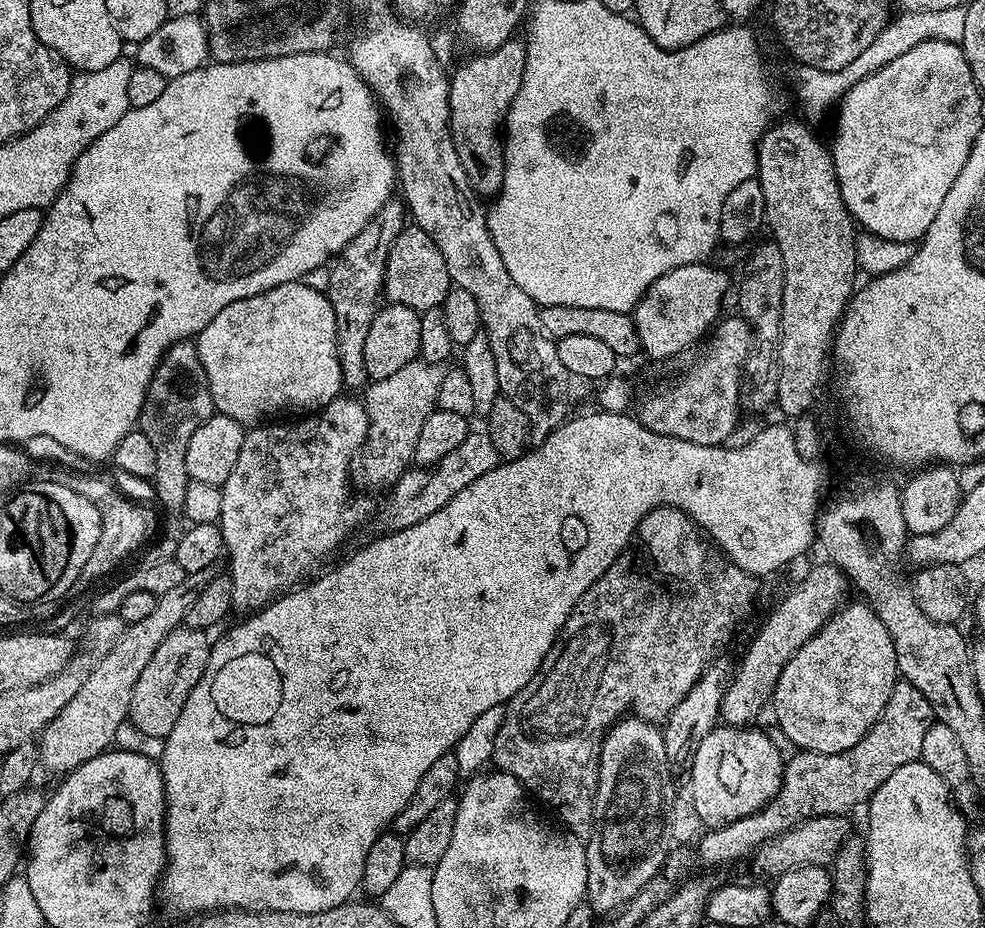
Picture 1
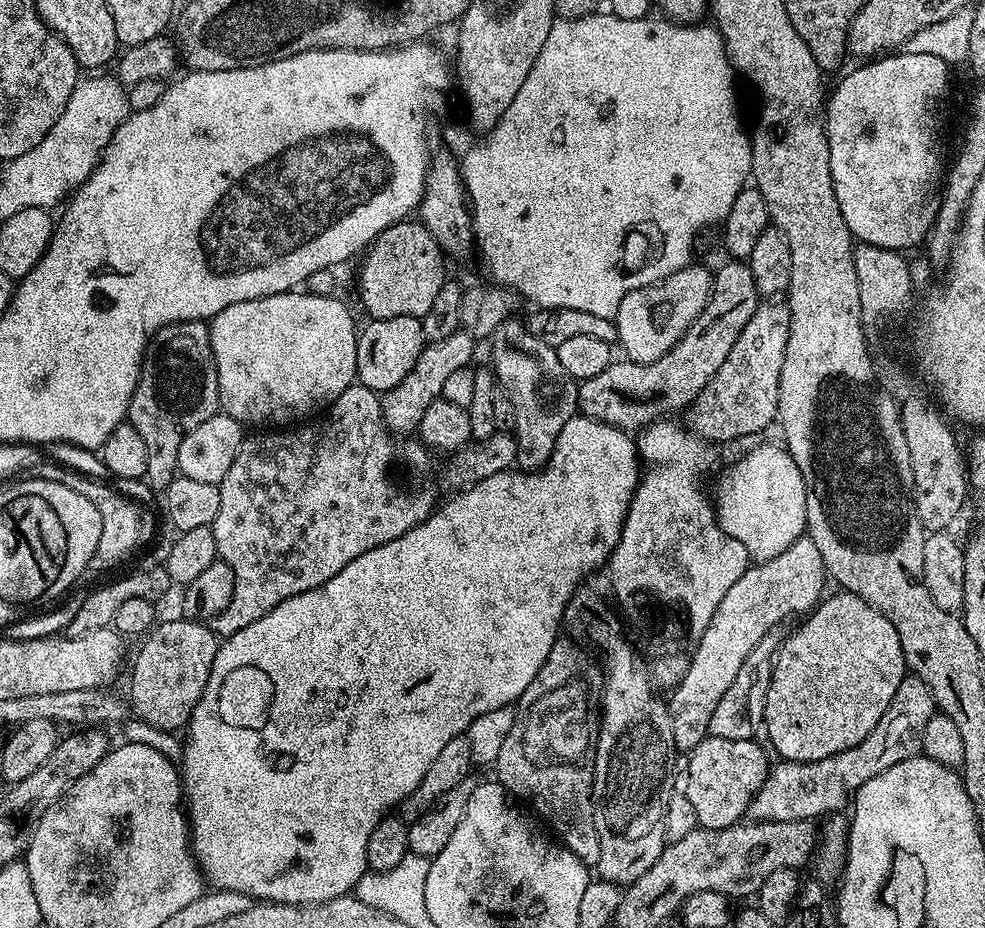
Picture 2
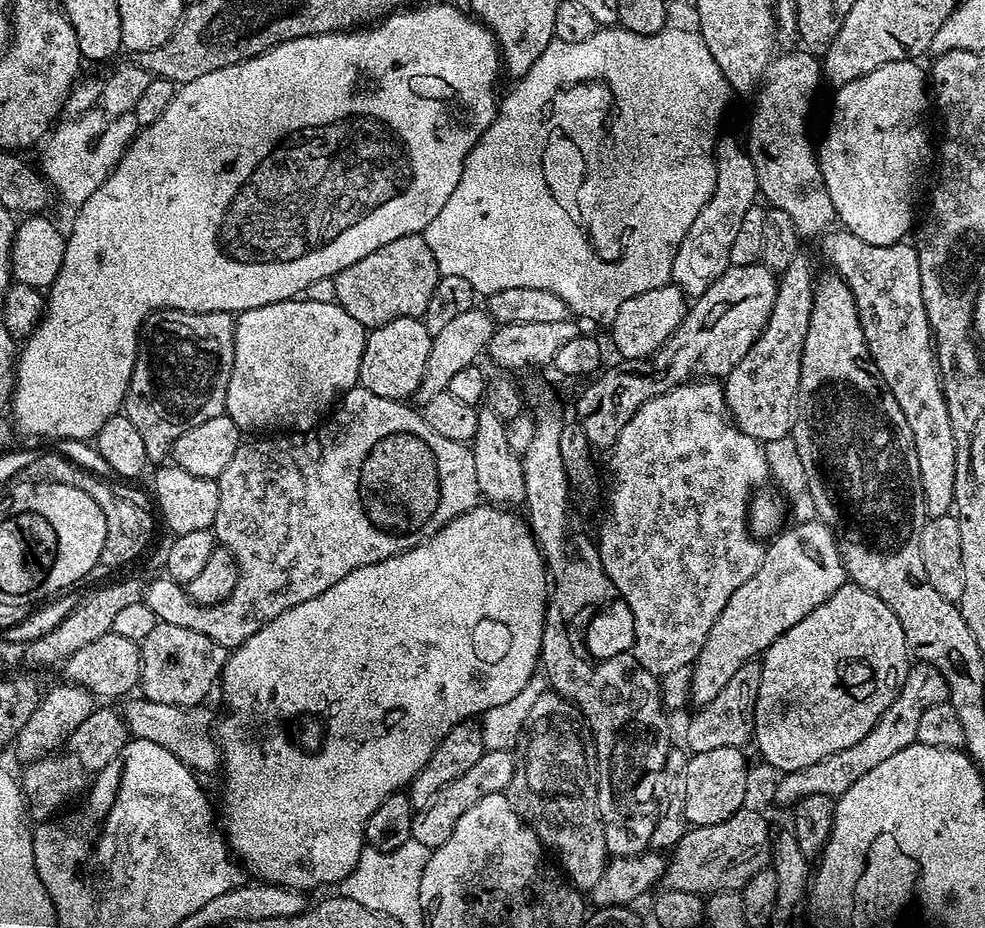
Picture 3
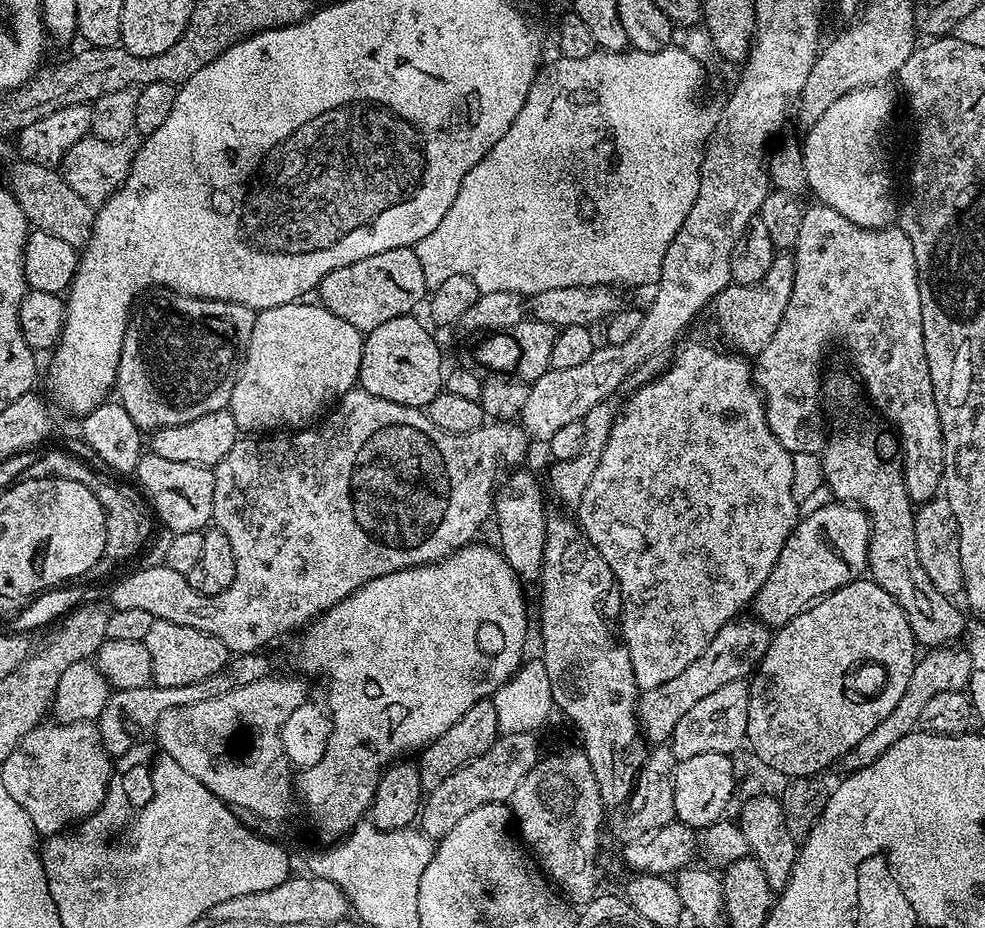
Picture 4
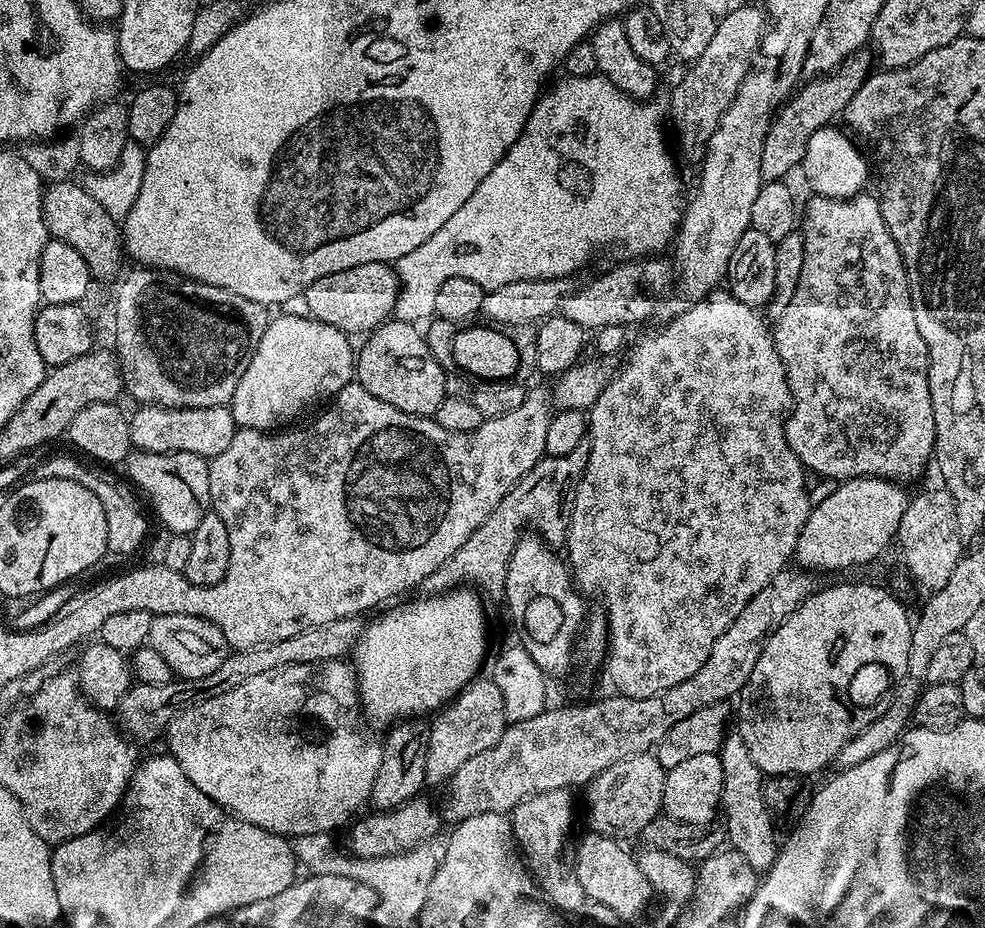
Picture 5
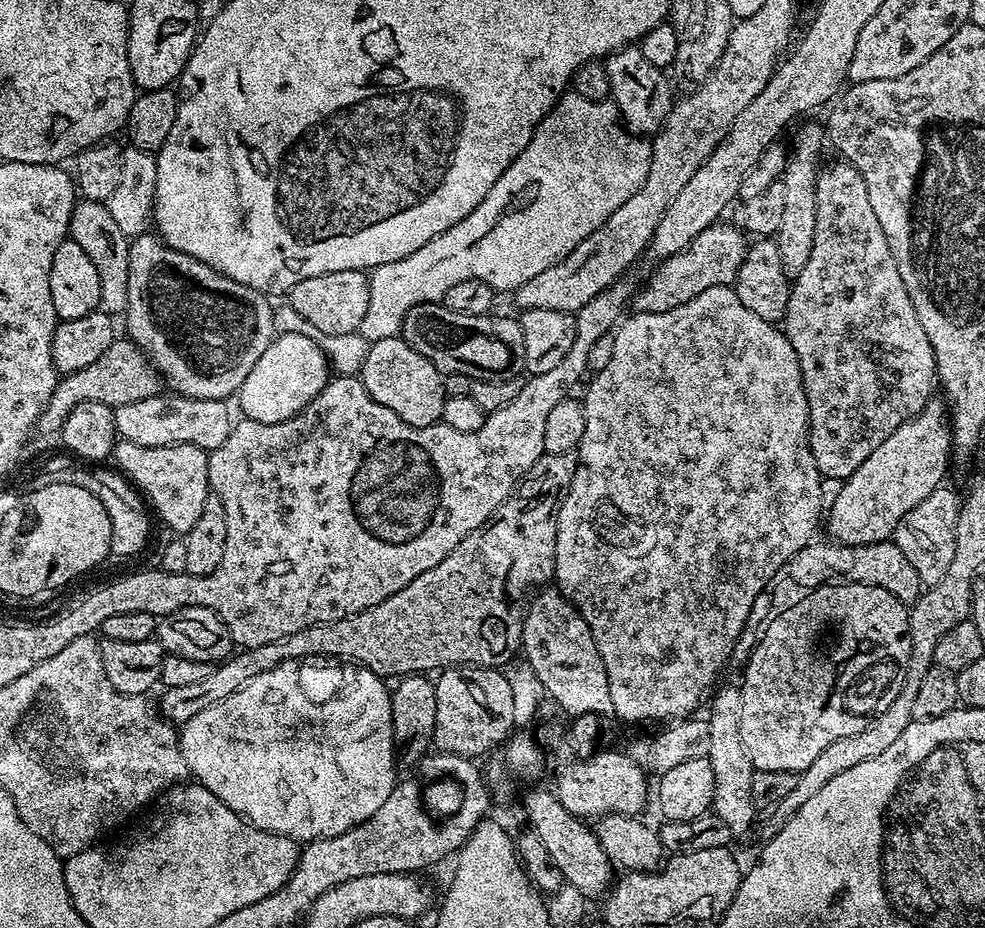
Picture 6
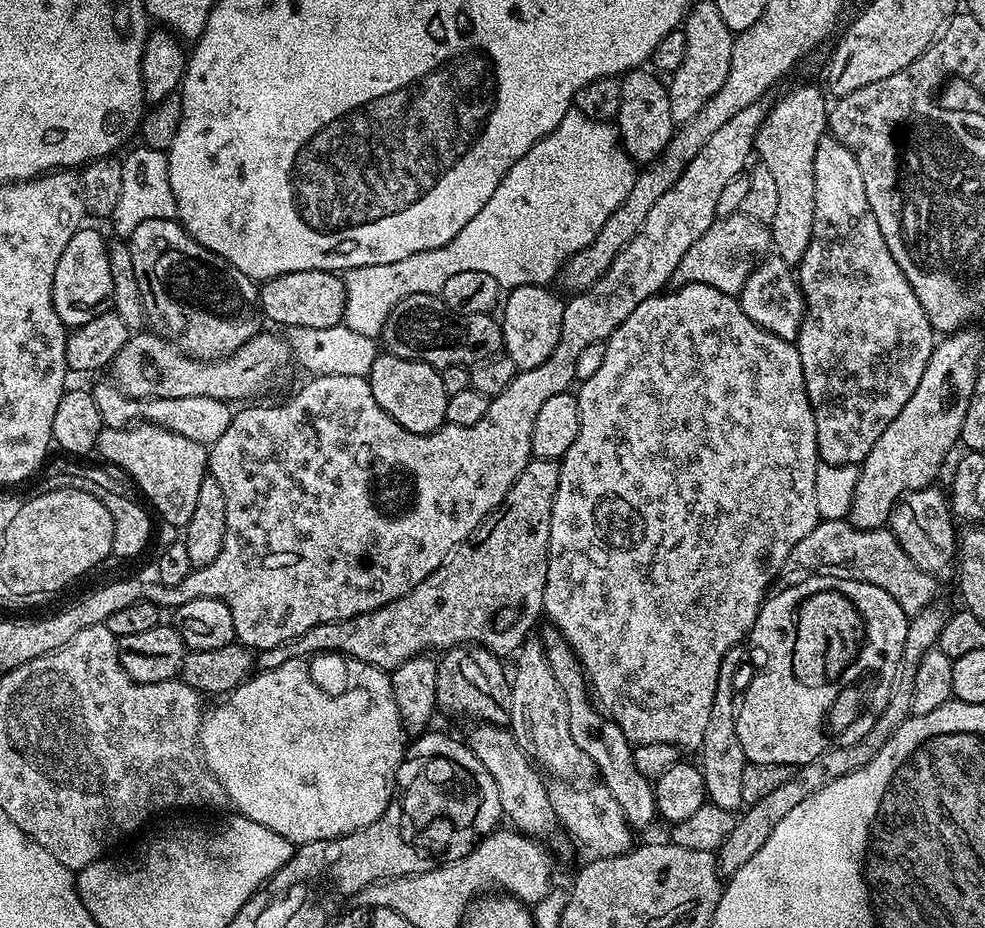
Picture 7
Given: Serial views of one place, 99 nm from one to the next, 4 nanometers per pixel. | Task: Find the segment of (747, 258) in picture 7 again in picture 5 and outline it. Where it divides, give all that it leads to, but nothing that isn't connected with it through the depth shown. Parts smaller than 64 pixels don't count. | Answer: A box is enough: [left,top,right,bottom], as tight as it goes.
[562,258,674,330]

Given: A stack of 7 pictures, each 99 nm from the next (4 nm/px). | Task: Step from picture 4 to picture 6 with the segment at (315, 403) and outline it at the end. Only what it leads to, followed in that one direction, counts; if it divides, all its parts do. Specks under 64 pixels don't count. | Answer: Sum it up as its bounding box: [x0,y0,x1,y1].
[238,333,329,422]

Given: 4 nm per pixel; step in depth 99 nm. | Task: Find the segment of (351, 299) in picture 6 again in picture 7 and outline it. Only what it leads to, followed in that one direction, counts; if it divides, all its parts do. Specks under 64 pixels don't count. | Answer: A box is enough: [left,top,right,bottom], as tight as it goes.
[258,270,346,329]

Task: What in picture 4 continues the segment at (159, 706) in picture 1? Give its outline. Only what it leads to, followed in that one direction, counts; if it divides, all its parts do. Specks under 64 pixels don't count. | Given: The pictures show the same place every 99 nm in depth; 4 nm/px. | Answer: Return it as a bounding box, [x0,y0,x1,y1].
[144,619,230,688]

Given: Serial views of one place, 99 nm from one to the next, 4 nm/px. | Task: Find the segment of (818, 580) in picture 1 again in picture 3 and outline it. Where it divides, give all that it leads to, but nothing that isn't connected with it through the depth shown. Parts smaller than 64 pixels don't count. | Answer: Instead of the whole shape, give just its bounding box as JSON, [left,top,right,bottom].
[684,662,760,754]

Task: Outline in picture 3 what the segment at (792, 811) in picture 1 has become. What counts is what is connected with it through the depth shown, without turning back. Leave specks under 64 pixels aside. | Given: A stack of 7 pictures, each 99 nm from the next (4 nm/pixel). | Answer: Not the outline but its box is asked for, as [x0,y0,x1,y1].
[776,663,949,806]

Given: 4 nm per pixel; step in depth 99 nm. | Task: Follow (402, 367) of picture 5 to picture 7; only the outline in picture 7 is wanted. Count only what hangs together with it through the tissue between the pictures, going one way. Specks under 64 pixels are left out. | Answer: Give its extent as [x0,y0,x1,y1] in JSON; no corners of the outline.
[366,354,448,434]

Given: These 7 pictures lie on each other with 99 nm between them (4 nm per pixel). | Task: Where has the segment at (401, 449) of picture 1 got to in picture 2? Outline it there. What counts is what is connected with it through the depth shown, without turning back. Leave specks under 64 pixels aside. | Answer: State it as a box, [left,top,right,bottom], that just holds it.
[382,331,477,434]

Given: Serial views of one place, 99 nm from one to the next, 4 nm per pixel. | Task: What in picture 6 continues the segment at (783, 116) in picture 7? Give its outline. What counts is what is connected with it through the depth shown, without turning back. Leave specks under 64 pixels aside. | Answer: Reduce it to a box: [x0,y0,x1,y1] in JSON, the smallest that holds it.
[774,123,826,278]

